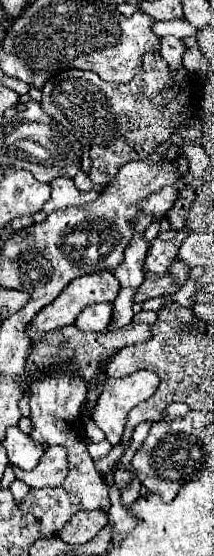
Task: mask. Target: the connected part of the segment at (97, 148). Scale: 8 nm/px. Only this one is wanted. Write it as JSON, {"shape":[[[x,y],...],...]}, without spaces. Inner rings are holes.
{"shape":[[[147,54],[141,72],[127,84],[103,82],[95,72],[87,70],[65,70],[49,78],[43,86],[41,108],[77,136],[81,146],[89,152],[91,170],[89,176],[95,184],[105,186],[117,174],[117,170],[131,160],[145,160],[155,152],[157,146],[171,140],[173,126],[181,124],[181,110],[185,104],[193,104],[195,90],[191,76],[185,68],[171,72],[167,62],[159,54]],[[165,86],[179,90],[179,98],[165,108],[153,106],[153,96]]]}

